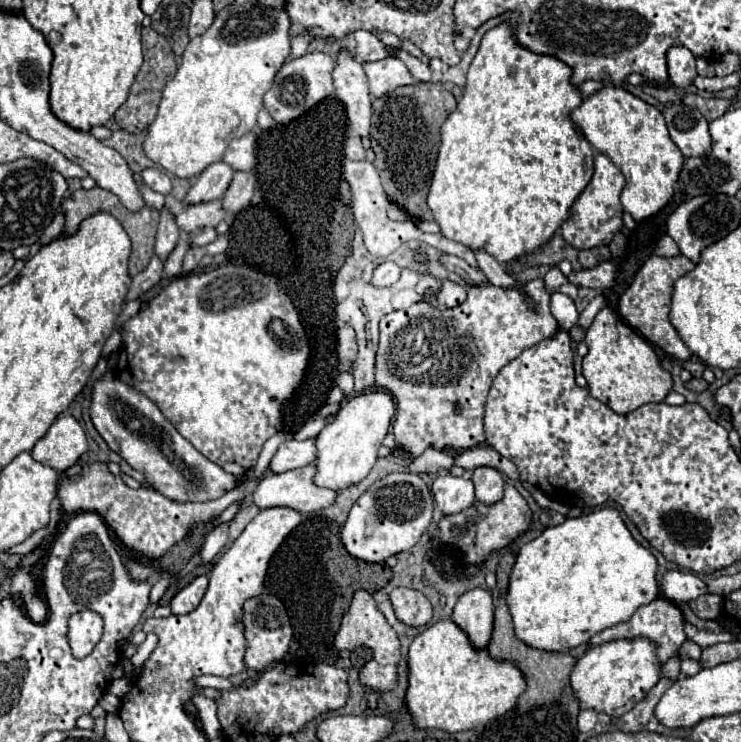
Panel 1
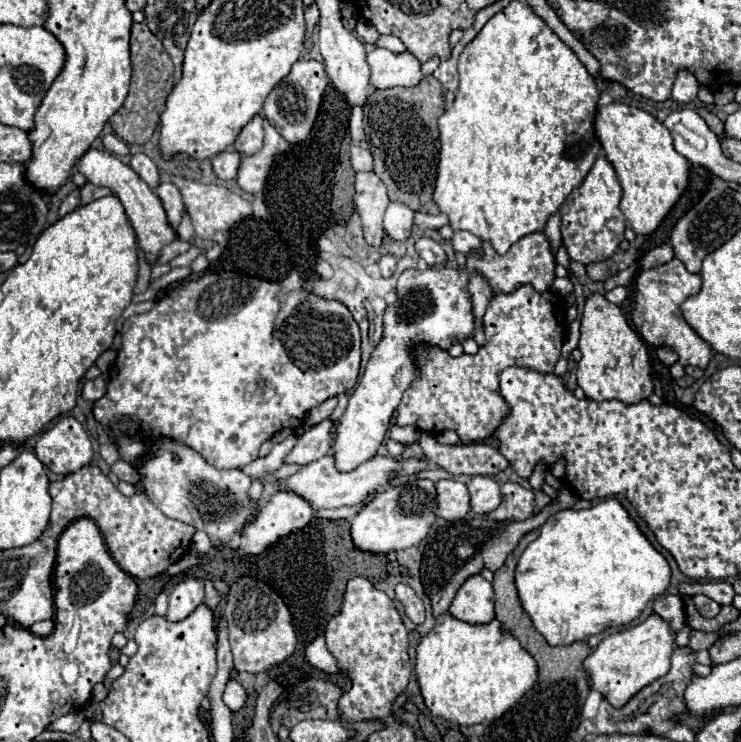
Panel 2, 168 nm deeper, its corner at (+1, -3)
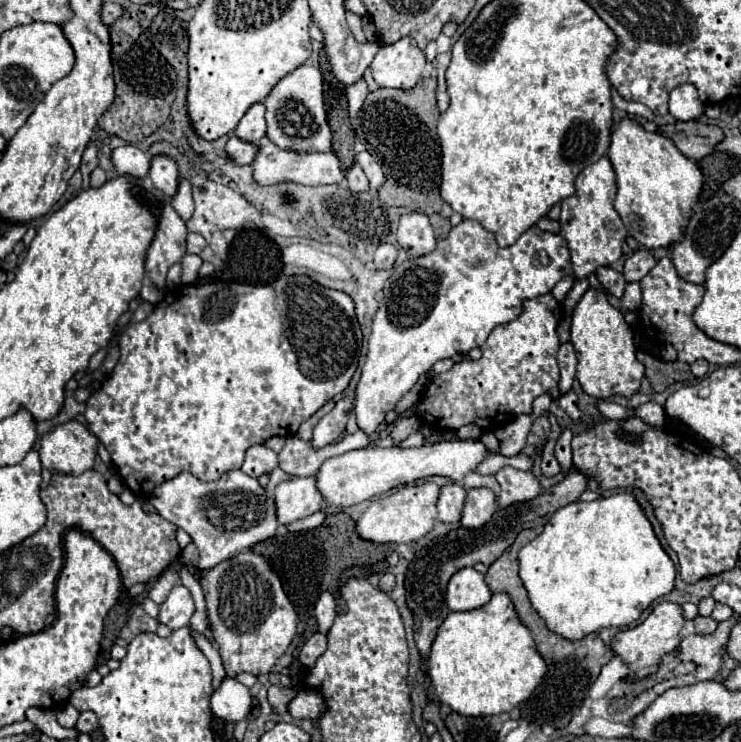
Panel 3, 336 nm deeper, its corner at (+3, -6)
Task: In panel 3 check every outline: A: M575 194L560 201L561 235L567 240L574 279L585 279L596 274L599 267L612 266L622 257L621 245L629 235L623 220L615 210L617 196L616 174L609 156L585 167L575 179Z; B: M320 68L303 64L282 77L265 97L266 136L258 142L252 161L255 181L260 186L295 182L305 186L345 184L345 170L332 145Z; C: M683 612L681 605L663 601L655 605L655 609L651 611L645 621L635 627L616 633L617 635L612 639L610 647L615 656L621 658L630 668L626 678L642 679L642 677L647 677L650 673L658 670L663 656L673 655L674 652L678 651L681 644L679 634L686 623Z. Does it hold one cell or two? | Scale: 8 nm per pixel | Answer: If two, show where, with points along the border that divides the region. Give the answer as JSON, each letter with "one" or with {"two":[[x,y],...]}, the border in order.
{"A":"one","B":{"two":[[265,136],[285,150],[295,150],[300,153],[302,151],[333,152]]},"C":"one"}

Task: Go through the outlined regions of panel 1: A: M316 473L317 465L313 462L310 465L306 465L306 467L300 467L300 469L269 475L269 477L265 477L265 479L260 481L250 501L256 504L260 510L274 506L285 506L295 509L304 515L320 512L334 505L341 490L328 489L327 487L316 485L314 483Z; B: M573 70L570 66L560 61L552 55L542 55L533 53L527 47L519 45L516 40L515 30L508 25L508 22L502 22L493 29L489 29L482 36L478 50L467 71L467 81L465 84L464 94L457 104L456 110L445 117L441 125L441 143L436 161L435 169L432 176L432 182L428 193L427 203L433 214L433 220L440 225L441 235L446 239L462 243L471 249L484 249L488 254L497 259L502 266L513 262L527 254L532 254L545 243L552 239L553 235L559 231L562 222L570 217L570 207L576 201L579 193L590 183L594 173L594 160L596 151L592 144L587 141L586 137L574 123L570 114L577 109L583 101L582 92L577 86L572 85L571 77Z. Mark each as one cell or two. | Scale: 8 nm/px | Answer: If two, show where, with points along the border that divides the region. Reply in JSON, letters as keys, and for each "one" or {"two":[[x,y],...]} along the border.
{"A":"one","B":"one"}

